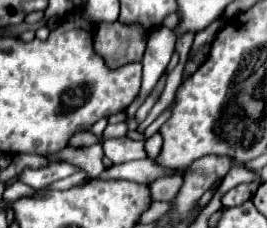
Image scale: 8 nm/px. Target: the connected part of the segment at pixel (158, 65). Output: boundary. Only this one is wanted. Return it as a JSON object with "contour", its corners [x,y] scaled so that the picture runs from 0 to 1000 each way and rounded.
{"contour":[[[592,114],[569,132],[562,167],[554,167],[554,211],[539,228],[539,254],[532,254],[532,289],[539,289],[539,316],[532,316],[532,377],[524,377],[524,412],[517,430],[479,465],[472,500],[479,518],[502,518],[509,482],[539,456],[539,439],[554,430],[554,412],[577,395],[577,377],[592,368],[599,333],[614,325],[644,237],[652,237],[652,140],[622,114]]]}

